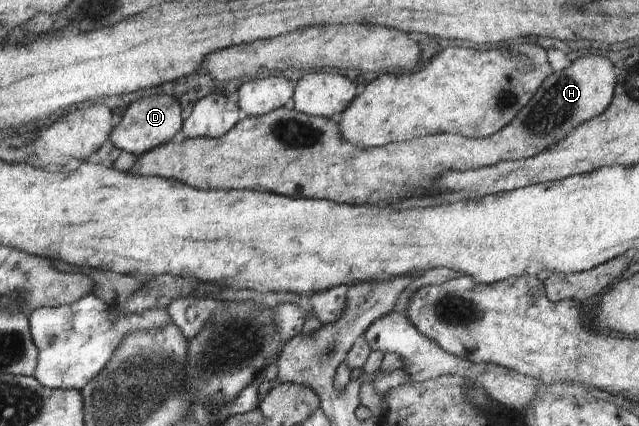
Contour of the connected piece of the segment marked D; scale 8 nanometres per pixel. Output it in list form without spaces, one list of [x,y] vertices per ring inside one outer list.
[[[155,95],[138,98],[130,104],[122,121],[112,129],[110,141],[114,147],[140,156],[150,150],[172,142],[174,135],[182,129],[182,102],[173,95]]]

